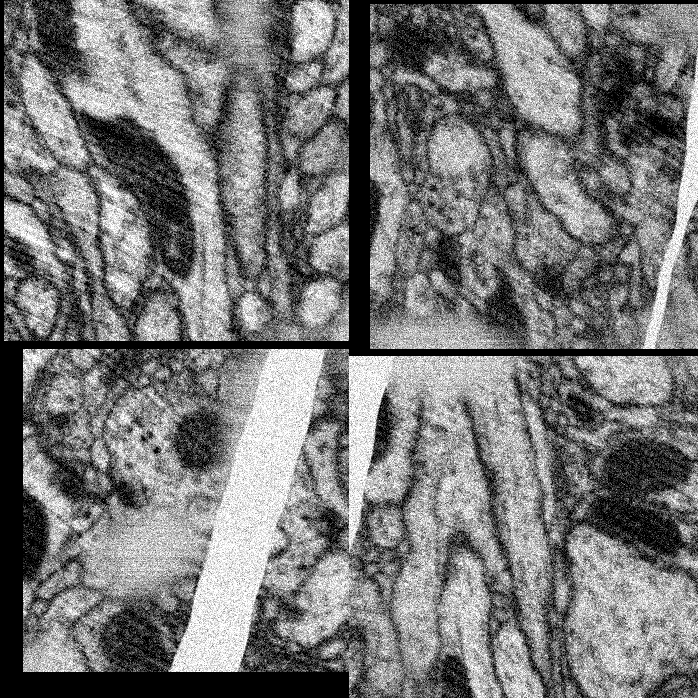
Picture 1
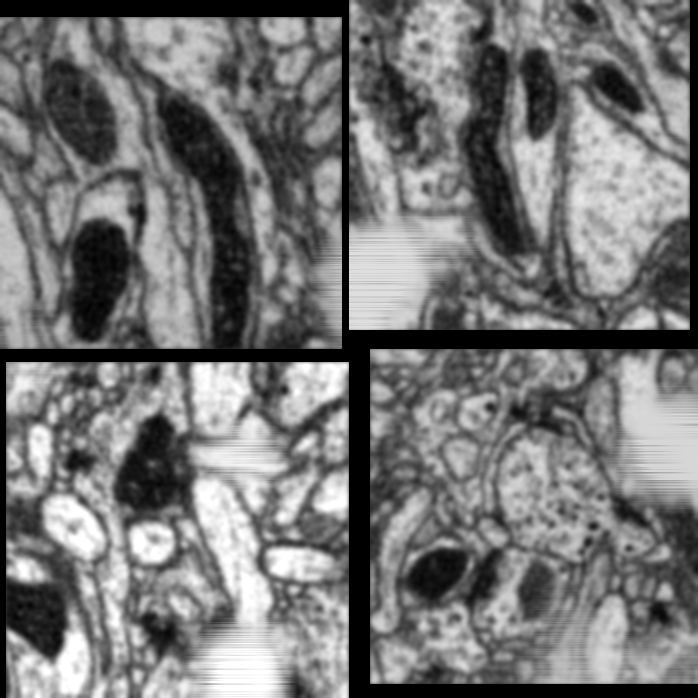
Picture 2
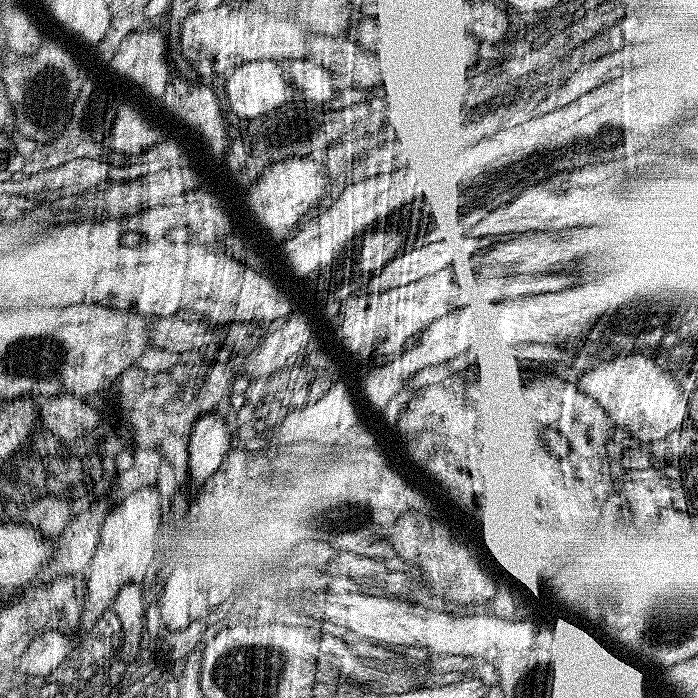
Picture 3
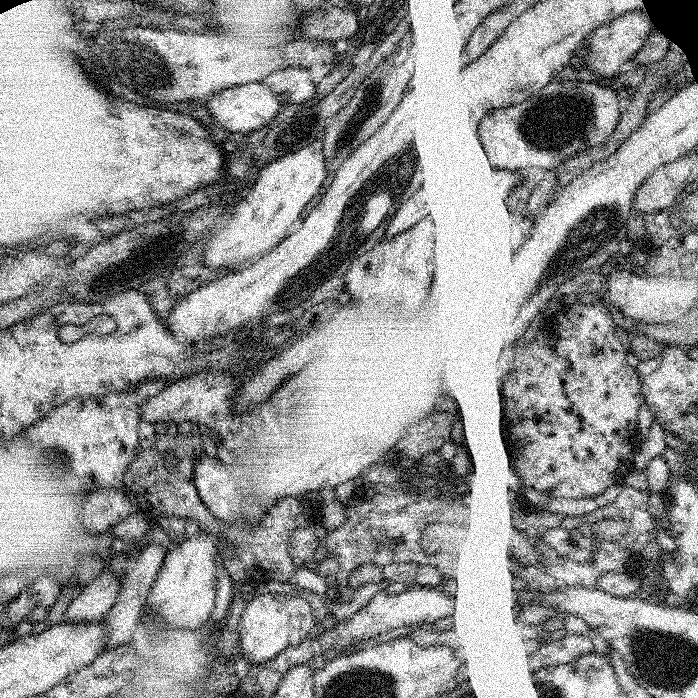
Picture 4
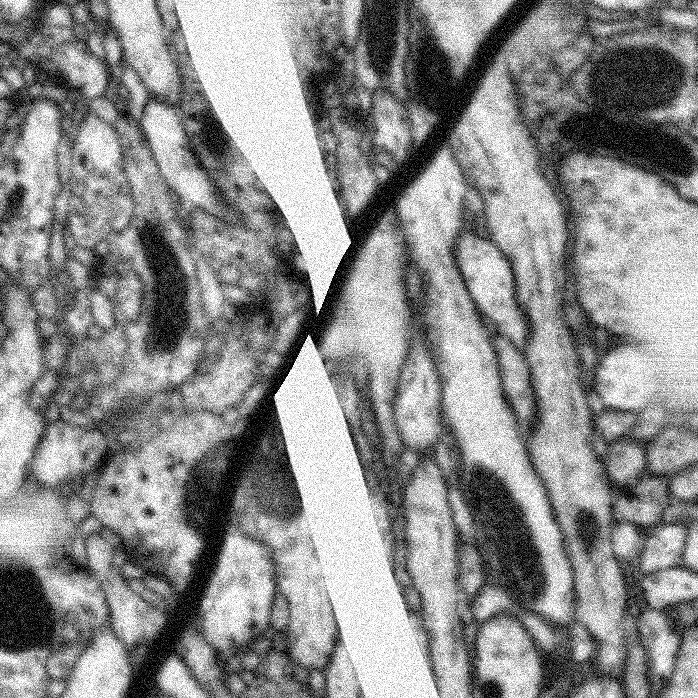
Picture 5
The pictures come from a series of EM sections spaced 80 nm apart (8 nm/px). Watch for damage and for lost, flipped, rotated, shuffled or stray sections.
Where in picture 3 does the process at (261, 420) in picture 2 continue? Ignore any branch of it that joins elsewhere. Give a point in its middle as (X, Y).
(50, 516)

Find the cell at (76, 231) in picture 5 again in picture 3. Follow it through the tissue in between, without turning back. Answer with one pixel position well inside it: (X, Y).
(190, 590)

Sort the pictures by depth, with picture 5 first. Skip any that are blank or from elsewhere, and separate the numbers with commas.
5, 1, 3, 4, 2

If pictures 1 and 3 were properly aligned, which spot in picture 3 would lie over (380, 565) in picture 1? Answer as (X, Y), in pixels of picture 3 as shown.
(212, 345)

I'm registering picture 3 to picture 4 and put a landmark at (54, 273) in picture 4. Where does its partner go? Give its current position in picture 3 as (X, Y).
(147, 180)

